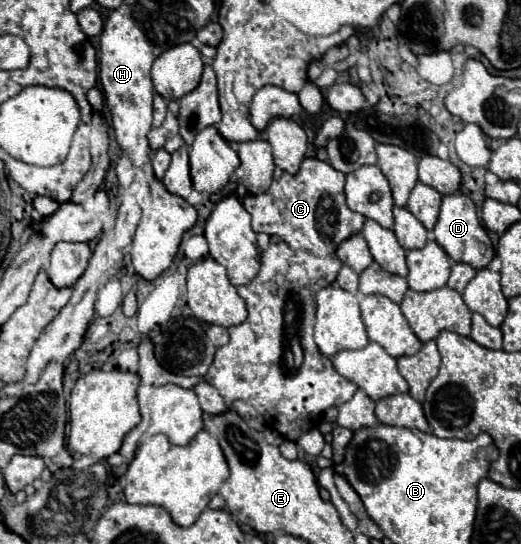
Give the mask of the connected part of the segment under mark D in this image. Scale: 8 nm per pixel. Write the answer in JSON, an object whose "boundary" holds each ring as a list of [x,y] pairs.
{"boundary":[[[452,192],[452,194],[442,196],[442,206],[440,206],[438,222],[434,226],[434,236],[436,236],[436,242],[456,262],[466,262],[474,268],[482,268],[482,266],[488,266],[490,260],[494,258],[493,244],[486,226],[478,218],[476,204],[472,202],[470,196],[466,196],[462,192]]]}

